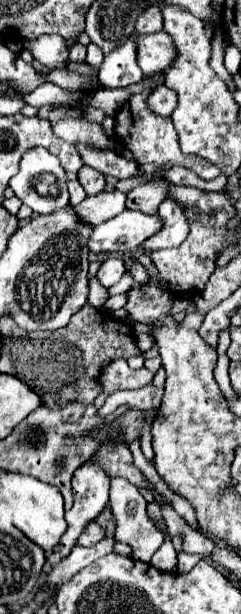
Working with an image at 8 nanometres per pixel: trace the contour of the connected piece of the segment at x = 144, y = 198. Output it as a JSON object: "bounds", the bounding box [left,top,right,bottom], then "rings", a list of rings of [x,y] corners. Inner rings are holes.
{"bounds":[127,179,171,213],"rings":[[[155,179],[151,183],[135,187],[127,195],[127,207],[129,209],[139,209],[143,213],[157,213],[159,203],[167,197],[169,185],[171,183],[167,179]]]}

